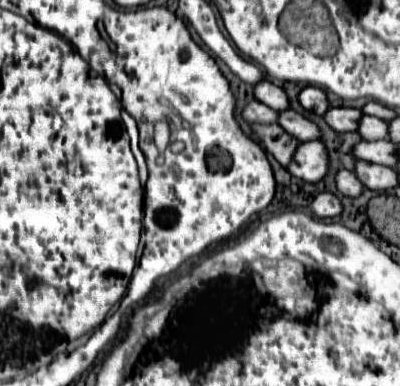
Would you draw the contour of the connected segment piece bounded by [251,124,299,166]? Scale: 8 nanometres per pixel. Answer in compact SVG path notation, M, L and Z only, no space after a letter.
M251 124L253 134L257 140L263 144L263 148L273 154L273 158L281 164L287 166L293 158L293 150L297 148L297 140L289 136L279 124Z

